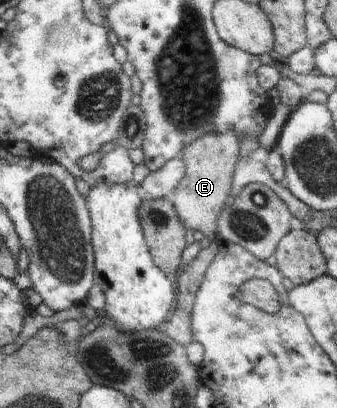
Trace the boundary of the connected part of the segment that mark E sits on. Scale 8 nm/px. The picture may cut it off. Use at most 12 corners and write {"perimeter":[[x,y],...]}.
{"perimeter":[[237,134],[182,152],[170,195],[189,230],[211,240],[240,158]]}

